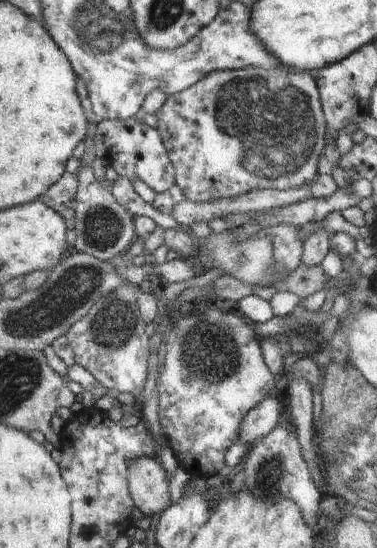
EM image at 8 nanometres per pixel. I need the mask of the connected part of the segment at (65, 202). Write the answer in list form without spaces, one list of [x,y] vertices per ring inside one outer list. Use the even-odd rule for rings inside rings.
[[[65,171],[64,175],[39,198],[48,208],[52,208],[64,218],[68,230],[74,229],[75,226],[75,212],[71,206],[76,200],[77,186],[77,174]]]

